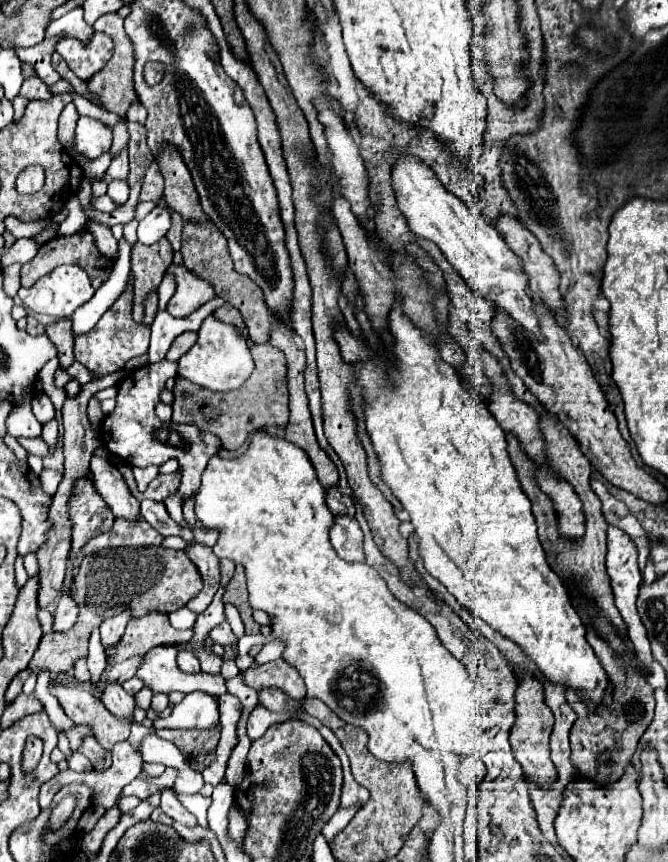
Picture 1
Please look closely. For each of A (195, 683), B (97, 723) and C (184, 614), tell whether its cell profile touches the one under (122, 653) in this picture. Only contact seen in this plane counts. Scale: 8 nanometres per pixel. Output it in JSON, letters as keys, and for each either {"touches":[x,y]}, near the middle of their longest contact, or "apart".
{"A":{"touches":[160,645]},"B":"apart","C":{"touches":[175,627]}}

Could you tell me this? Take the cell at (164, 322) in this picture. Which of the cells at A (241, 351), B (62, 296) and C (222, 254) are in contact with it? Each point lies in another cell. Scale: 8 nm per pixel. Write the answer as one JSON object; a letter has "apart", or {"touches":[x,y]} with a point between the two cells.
{"A":{"touches":[203,321]},"B":"apart","C":{"touches":[222,299]}}

